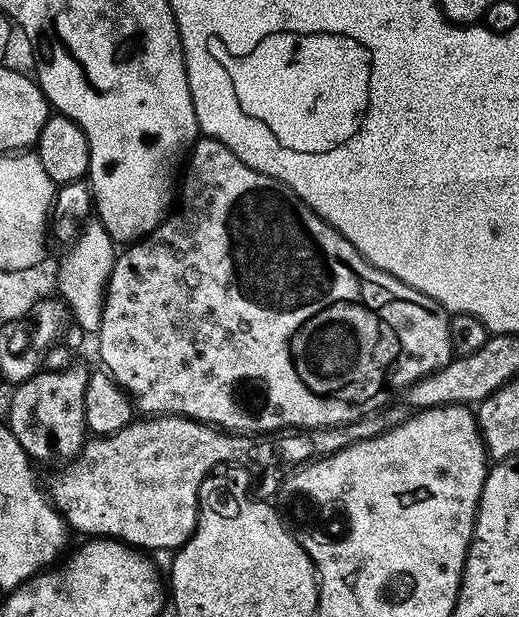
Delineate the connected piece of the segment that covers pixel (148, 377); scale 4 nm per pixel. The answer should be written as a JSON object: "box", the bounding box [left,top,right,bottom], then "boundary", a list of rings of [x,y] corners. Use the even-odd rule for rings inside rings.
{"box":[98,137,454,433],"boundary":[[[204,137],[195,144],[182,175],[182,187],[183,183],[184,200],[180,208],[177,211],[175,208],[164,222],[157,225],[156,230],[125,246],[128,248],[115,256],[113,271],[104,292],[99,329],[101,355],[98,359],[113,380],[131,396],[135,406],[144,410],[141,412],[152,417],[184,415],[188,419],[213,424],[229,433],[280,433],[285,429],[332,427],[375,414],[381,408],[379,405],[389,399],[388,390],[407,390],[422,376],[445,367],[454,357],[449,331],[451,316],[440,303],[375,267],[345,235],[325,223],[283,183],[271,179],[265,172],[247,167],[217,139]]]}

